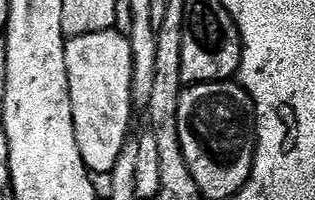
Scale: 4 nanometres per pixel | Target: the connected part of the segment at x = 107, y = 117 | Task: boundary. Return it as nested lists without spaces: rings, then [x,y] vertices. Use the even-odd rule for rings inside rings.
[[[117,30],[71,36],[66,41],[66,69],[80,154],[91,173],[110,172],[127,146],[130,115],[136,111],[130,41]]]

